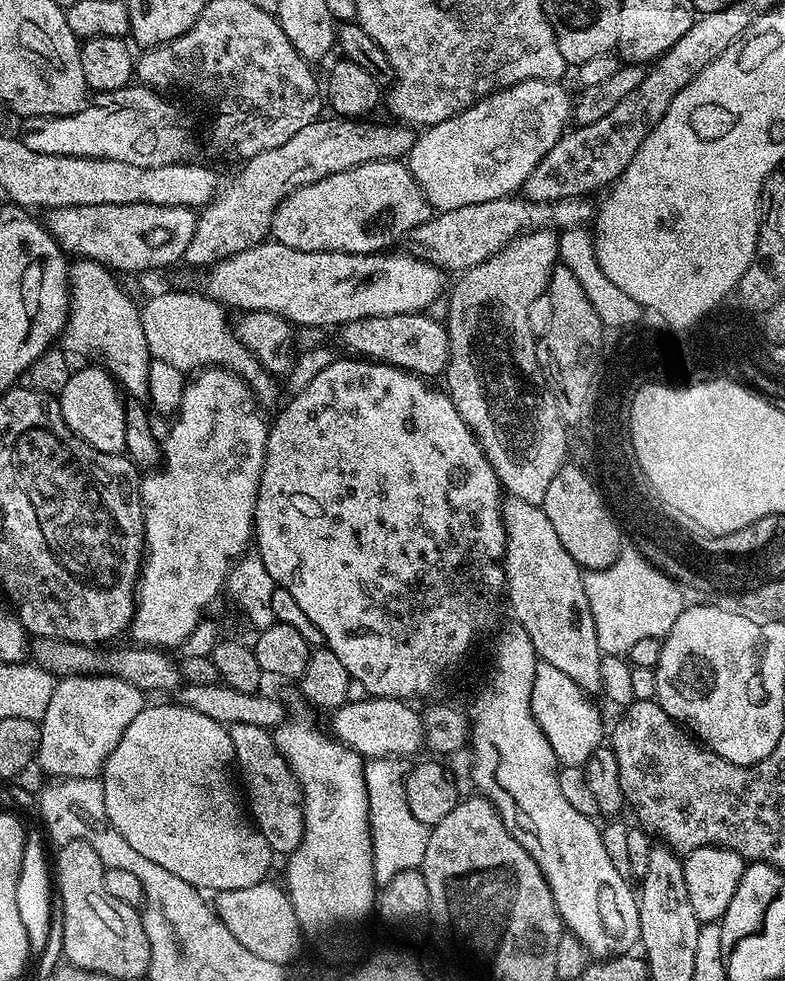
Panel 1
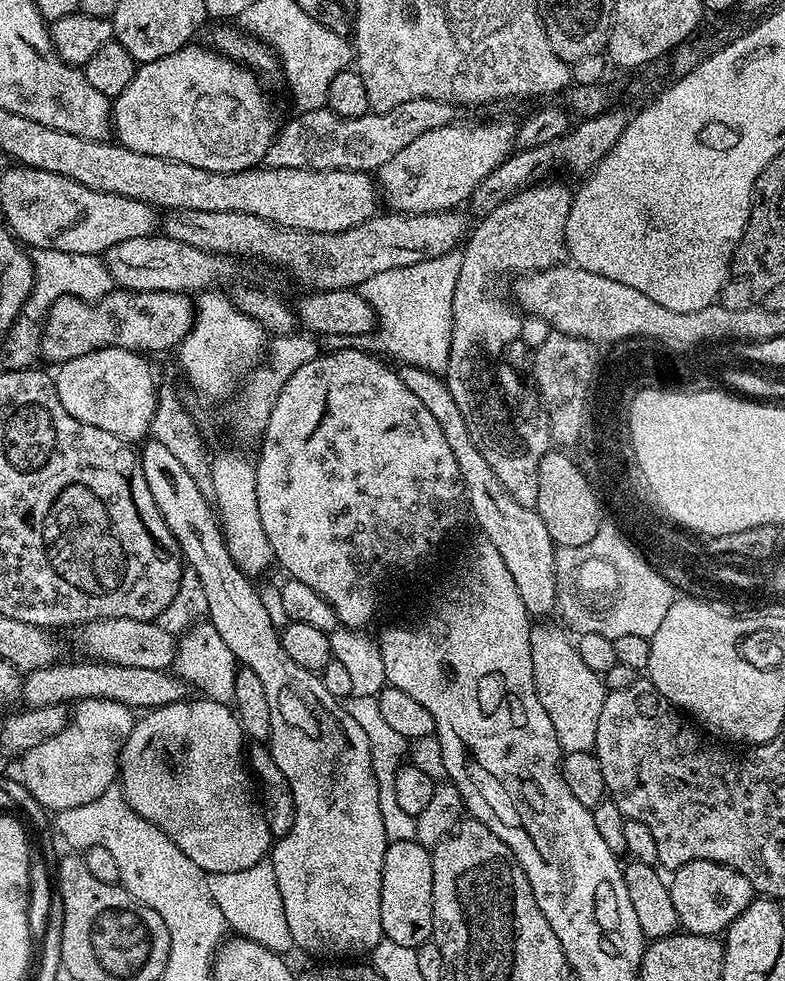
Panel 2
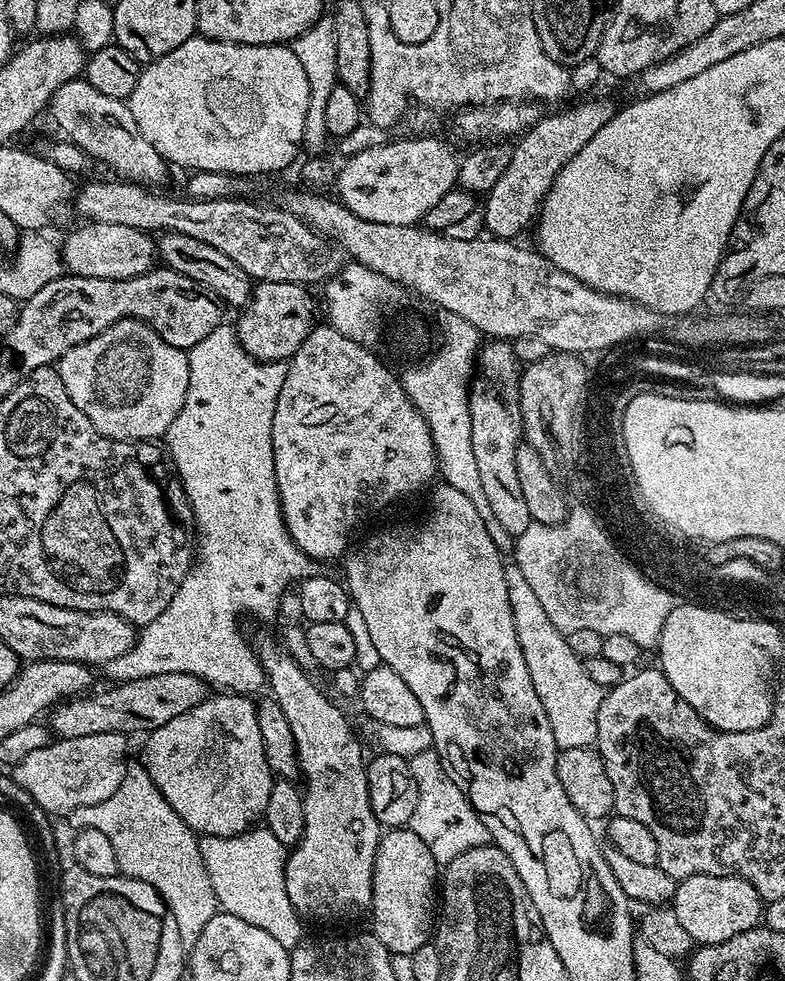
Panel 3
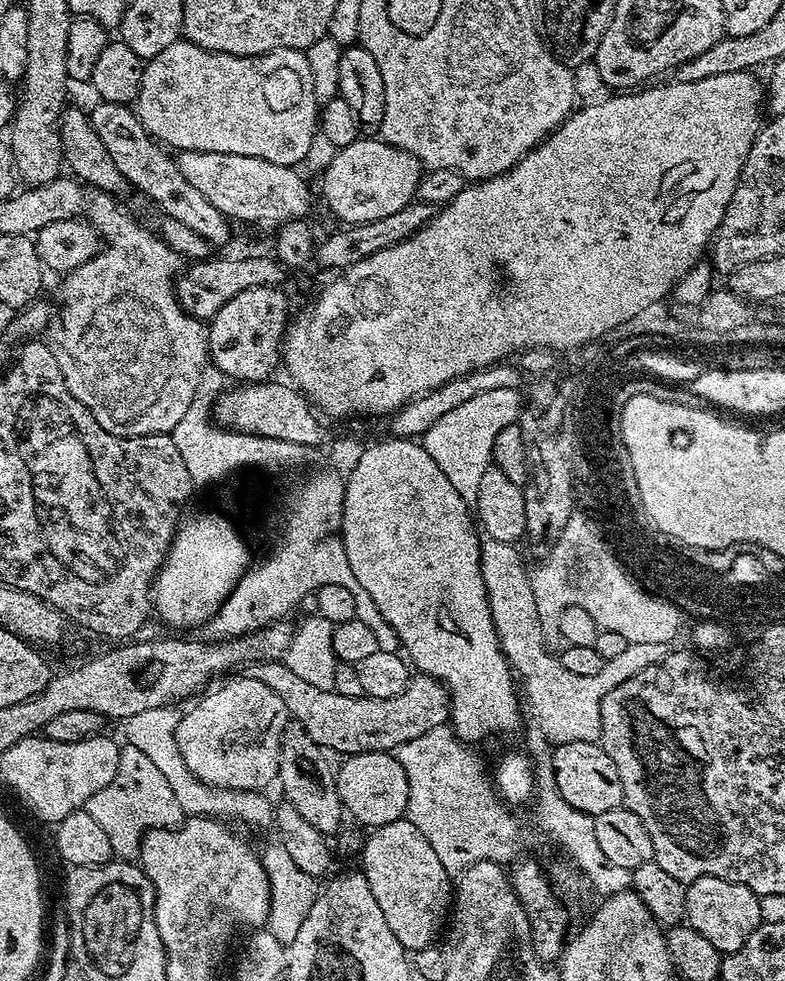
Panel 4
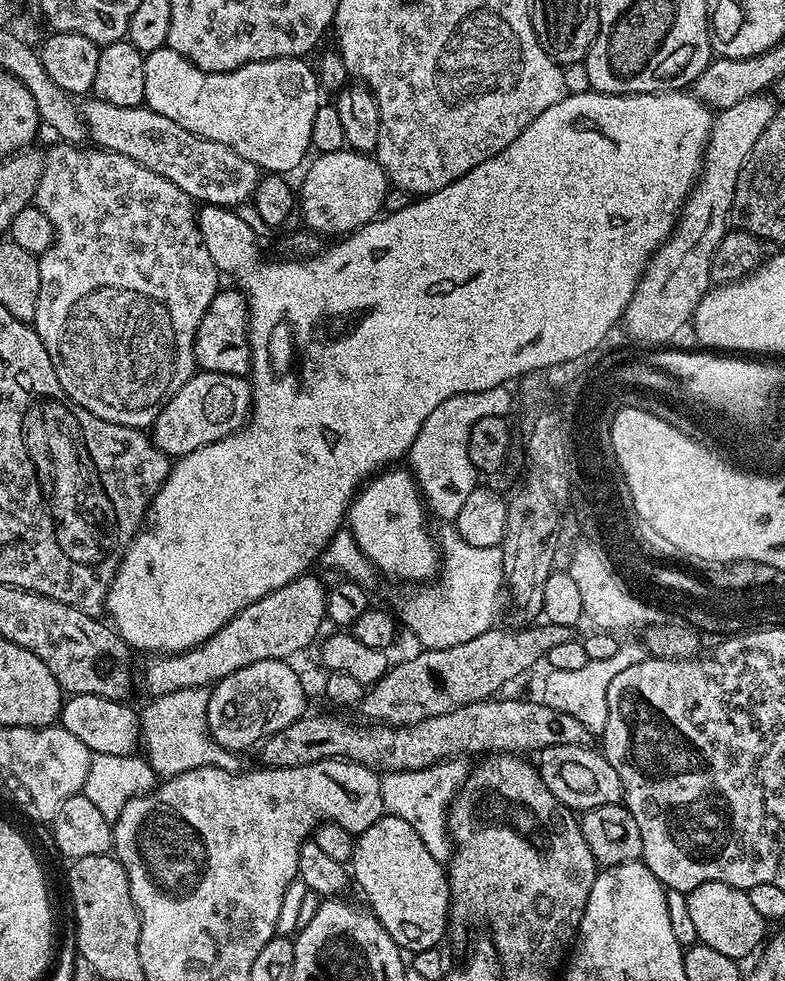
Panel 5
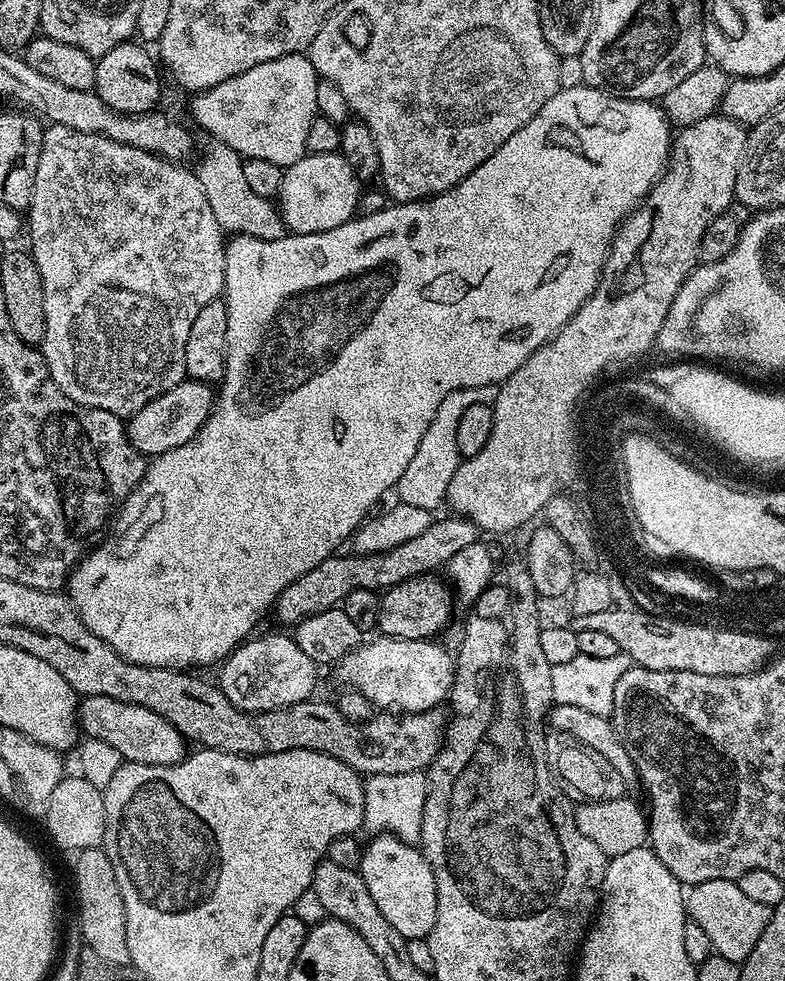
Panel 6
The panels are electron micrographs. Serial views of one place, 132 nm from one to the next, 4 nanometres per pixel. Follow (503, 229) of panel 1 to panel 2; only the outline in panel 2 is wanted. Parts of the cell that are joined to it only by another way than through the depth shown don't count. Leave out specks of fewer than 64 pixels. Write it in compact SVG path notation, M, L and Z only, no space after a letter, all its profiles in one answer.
M173 208L167 213L168 216L163 217L162 232L163 235L174 238L178 242L186 242L186 246L194 246L198 250L206 250L214 252L218 256L227 256L229 258L237 258L241 256L244 260L261 260L264 264L269 264L272 268L285 268L294 279L300 284L305 284L305 289L315 290L318 292L329 292L330 290L338 290L339 288L355 288L359 289L360 285L366 282L366 278L374 278L374 274L383 274L385 270L398 270L398 266L414 266L418 262L426 262L438 258L442 254L453 251L467 237L470 231L470 220L463 211L453 210L451 212L427 212L426 214L418 214L410 216L407 214L377 214L366 222L362 222L358 226L354 226L350 230L342 230L341 232L303 232L302 230L294 230L293 228L283 228L277 224L266 222L266 218L258 218L254 214L242 214L241 212L211 212L210 210L186 210L185 208Z

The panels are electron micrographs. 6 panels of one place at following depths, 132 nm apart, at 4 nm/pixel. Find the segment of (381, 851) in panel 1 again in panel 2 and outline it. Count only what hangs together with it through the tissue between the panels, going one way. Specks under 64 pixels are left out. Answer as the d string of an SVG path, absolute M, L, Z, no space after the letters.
M349 696L343 706L358 724L365 728L367 741L370 742L370 758L373 762L374 778L378 782L378 810L382 810L382 826L386 826L386 838L389 842L406 842L416 839L416 817L406 814L402 806L398 806L398 798L394 795L394 778L405 763L404 755L410 748L410 742L397 734L382 719L382 710L378 707L375 696Z

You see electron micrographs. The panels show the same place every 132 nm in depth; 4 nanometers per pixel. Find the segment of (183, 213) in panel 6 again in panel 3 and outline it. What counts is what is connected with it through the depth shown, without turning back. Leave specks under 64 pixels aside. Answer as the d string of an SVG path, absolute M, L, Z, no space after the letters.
M119 320L107 332L98 334L62 354L58 361L58 371L70 402L90 418L90 422L112 440L152 442L163 437L170 422L178 418L182 402L186 402L186 390L190 386L190 366L188 353L178 346L170 346L156 331L142 320Z

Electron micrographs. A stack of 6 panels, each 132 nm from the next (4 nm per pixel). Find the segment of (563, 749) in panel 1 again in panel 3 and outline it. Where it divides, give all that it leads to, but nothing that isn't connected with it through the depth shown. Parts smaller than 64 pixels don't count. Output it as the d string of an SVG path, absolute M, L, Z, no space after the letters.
M508 566L504 573L518 646L522 646L522 658L526 658L526 670L530 670L534 694L538 694L538 702L542 702L542 710L546 710L557 749L593 747L598 734L598 710L604 701L605 688L587 676L583 660L570 650L567 635L558 631L554 622L546 618L546 609L542 607L542 602L538 602L522 570Z

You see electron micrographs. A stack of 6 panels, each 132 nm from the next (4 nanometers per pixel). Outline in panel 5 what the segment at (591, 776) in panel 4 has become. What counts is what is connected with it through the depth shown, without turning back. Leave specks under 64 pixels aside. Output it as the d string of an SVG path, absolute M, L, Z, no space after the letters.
M555 744L549 748L541 748L538 753L538 771L550 794L554 794L558 802L562 802L577 814L583 814L598 806L621 803L618 770L610 766L603 751L596 749L595 752L592 746Z

